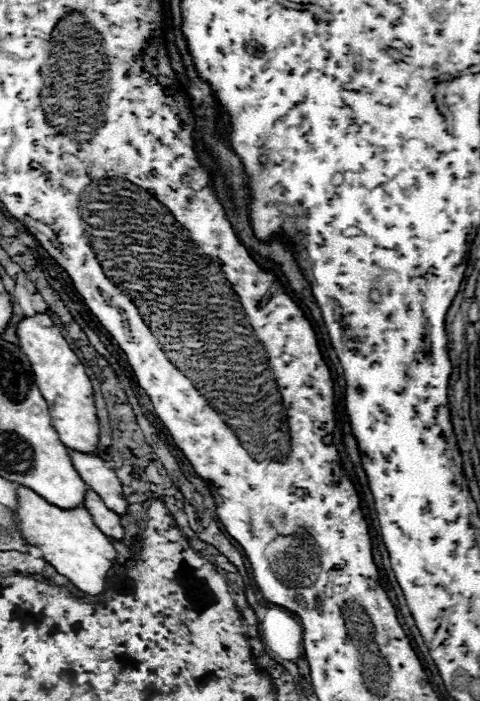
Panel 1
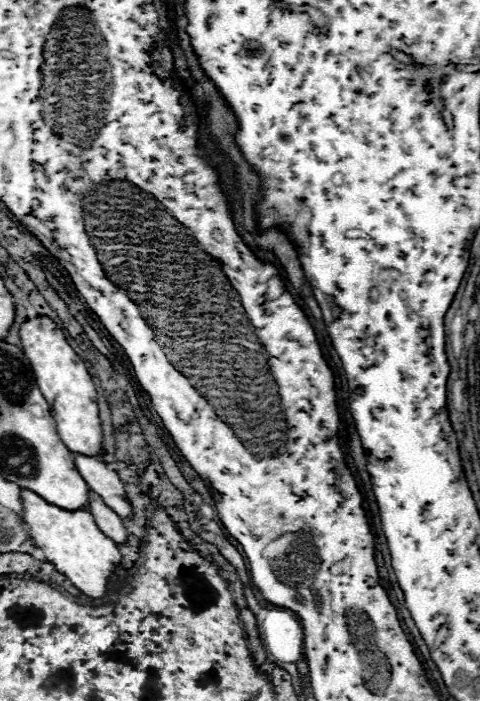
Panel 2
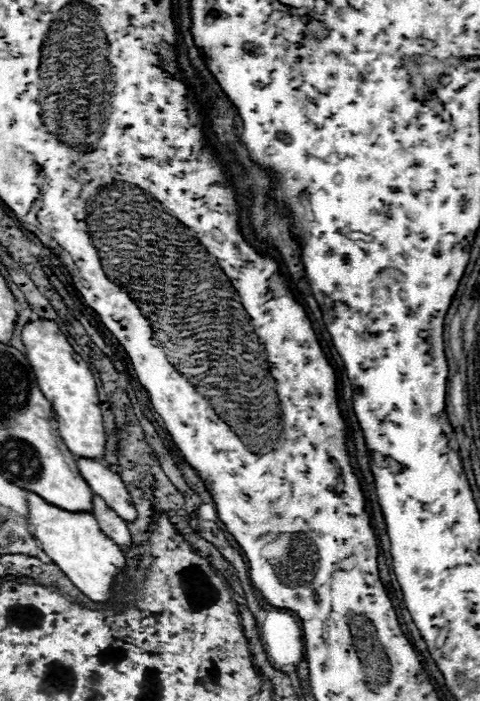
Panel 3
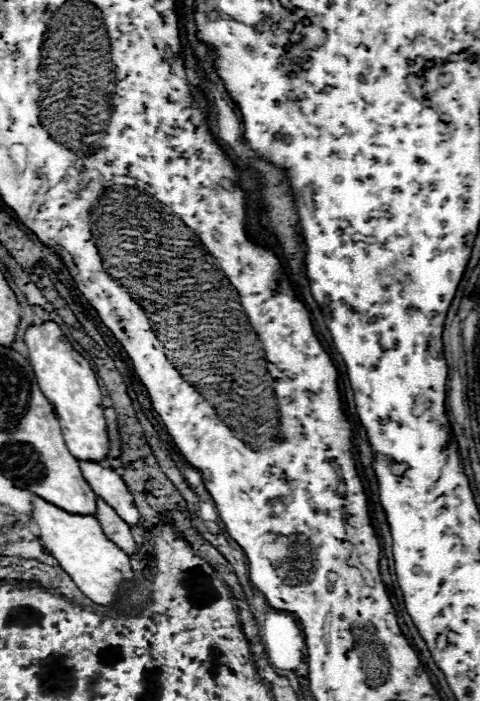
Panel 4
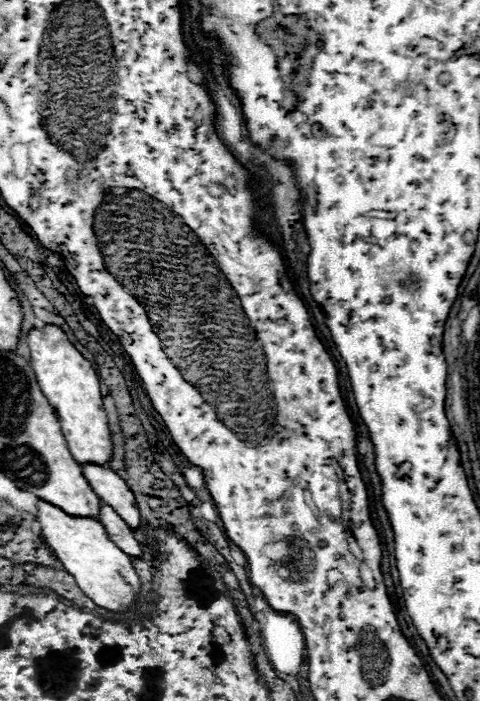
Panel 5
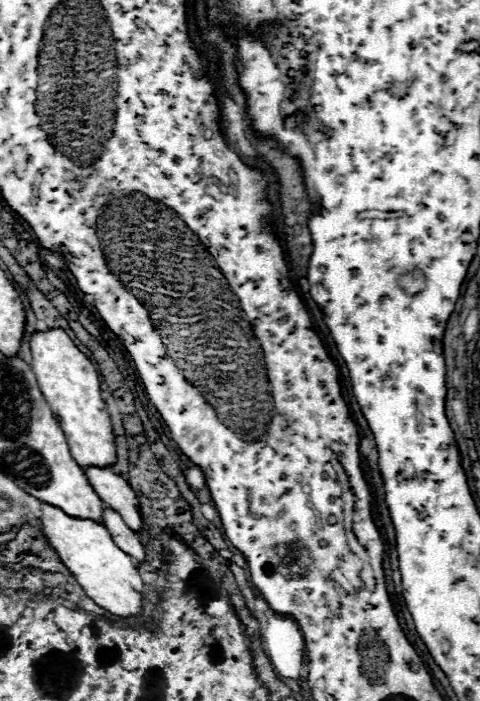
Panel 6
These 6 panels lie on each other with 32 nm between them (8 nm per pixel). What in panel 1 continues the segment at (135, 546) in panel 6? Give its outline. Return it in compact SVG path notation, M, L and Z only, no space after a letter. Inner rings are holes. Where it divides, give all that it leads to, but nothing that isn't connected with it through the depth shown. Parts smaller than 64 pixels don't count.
M86 490L86 502L84 502L86 510L92 514L94 518L94 524L108 536L108 538L116 538L116 540L122 540L124 538L124 528L118 520L118 514L112 512L110 508L106 508L106 504L102 502L102 498L92 492L92 490Z

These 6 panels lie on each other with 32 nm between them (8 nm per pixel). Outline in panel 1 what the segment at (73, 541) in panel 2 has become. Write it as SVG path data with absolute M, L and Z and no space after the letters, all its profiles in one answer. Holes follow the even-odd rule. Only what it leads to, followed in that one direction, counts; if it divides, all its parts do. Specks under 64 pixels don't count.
M18 486L18 510L16 518L20 524L20 530L24 538L40 548L44 560L52 564L62 576L66 576L76 588L90 596L100 596L106 586L108 570L118 560L118 552L112 546L110 538L100 532L100 528L94 524L92 516L86 508L72 508L64 510L54 504L48 504L42 496L32 492L30 488Z

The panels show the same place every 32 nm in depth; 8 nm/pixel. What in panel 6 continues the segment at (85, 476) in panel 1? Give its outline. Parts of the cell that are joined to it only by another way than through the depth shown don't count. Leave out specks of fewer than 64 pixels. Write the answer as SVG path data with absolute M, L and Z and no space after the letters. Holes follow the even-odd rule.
M86 468L86 476L94 492L100 496L100 500L106 506L110 506L114 512L120 512L128 528L132 528L134 532L142 530L142 514L140 514L138 496L122 476L114 474L108 468Z

